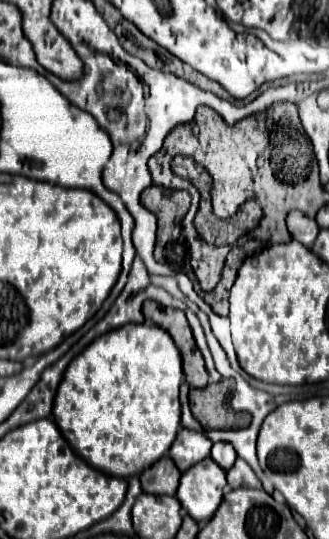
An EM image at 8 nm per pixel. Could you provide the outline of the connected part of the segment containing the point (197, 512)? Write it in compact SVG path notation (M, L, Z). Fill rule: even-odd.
M207 457L181 475L177 499L195 521L203 521L217 511L225 485L225 471Z

